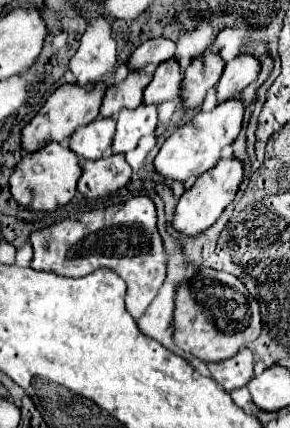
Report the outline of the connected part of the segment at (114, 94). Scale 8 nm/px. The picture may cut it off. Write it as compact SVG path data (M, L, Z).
M143 70L129 72L129 76L123 82L107 88L99 116L111 118L121 108L129 108L129 110L137 108L143 102L143 88L149 84L149 80L151 80L151 76L145 76Z

